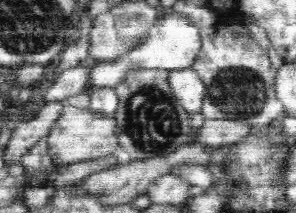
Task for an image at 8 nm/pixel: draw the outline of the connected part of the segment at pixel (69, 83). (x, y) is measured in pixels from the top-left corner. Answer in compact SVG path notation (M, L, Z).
M78 65L63 70L55 81L45 88L43 100L47 102L66 101L70 96L88 92L90 90L88 84L90 69L88 65Z

